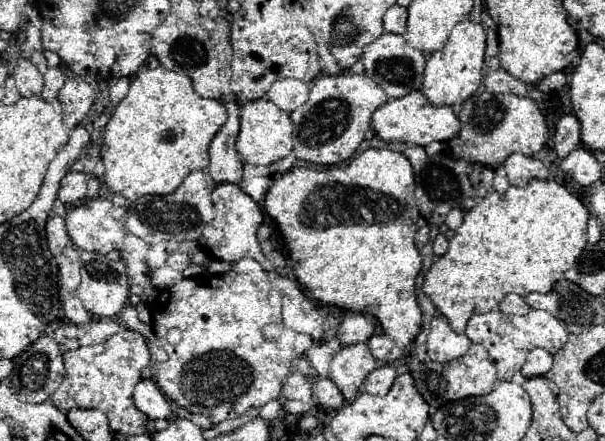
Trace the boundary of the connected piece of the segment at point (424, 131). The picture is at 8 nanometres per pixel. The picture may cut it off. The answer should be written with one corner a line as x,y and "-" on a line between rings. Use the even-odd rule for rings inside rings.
413,90
407,96
387,100
373,114
373,128
383,140
401,140
427,146
433,140
449,140
461,130
461,118
453,112
451,106
433,106
423,90

